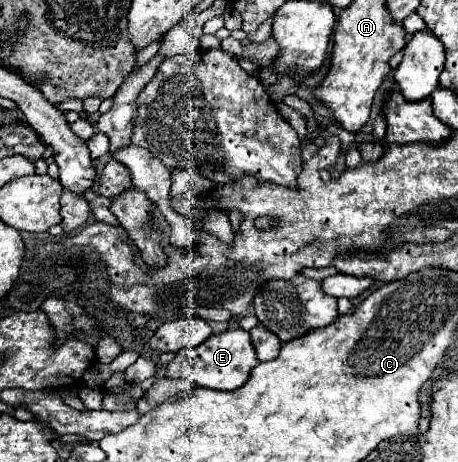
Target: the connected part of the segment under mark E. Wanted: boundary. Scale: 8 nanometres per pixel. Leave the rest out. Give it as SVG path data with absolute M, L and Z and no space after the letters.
M237 328L237 330L227 330L223 334L215 334L195 348L179 350L175 354L175 358L167 364L165 376L185 378L197 386L213 388L213 390L235 390L247 382L249 372L257 364L259 364L259 360L255 358L255 350L253 350L249 332Z

